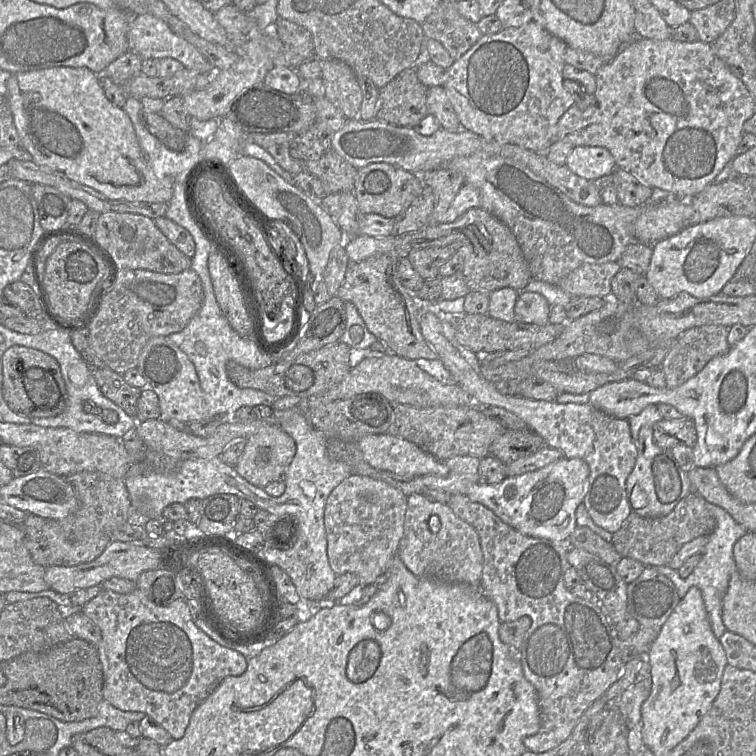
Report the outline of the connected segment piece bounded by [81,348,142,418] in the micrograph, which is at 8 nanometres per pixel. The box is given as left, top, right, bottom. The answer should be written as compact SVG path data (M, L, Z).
M88 348L81 352L81 356L101 393L129 416L136 418L137 401L142 389L128 385L122 375L110 369Z

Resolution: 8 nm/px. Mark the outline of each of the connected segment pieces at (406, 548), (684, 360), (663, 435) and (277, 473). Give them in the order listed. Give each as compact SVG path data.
M424 494L407 497L404 533L397 555L415 576L443 583L480 588L483 554L477 531L448 507Z
M705 325L685 331L660 365L666 387L674 389L697 375L707 363L729 351L730 328Z
M689 418L661 419L653 425L654 443L666 450L678 444L694 448L697 444L697 431L694 422Z
M265 424L246 440L246 446L235 465L236 471L249 483L264 488L268 484L284 480L287 467L296 454L294 439L277 424Z

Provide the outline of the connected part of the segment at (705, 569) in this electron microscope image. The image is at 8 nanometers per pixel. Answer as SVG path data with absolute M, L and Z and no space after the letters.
M707 502L707 508L716 521L715 529L708 535L707 543L701 551L701 560L694 570L685 578L678 571L669 566L653 566L659 573L668 577L675 585L680 599L685 596L688 589L696 586L700 589L708 619L716 638L720 638L726 631L722 621L722 601L727 591L731 575L737 570L733 557L733 546L747 530L737 523L723 508Z

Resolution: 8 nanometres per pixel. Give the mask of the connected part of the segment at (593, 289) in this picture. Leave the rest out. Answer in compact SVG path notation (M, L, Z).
M618 262L583 264L560 280L557 287L572 297L611 298L611 280L621 269Z

